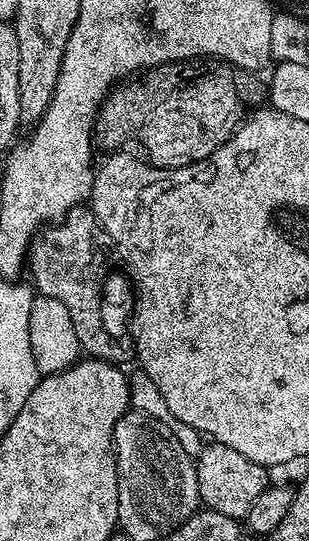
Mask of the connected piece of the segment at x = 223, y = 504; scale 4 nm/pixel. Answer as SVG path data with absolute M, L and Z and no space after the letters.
M211 441L204 446L195 459L197 473L197 489L199 502L206 510L225 513L225 517L246 520L253 508L253 503L268 487L268 468L257 465L257 461L249 461L249 457L237 453L237 449L229 449L229 445Z

